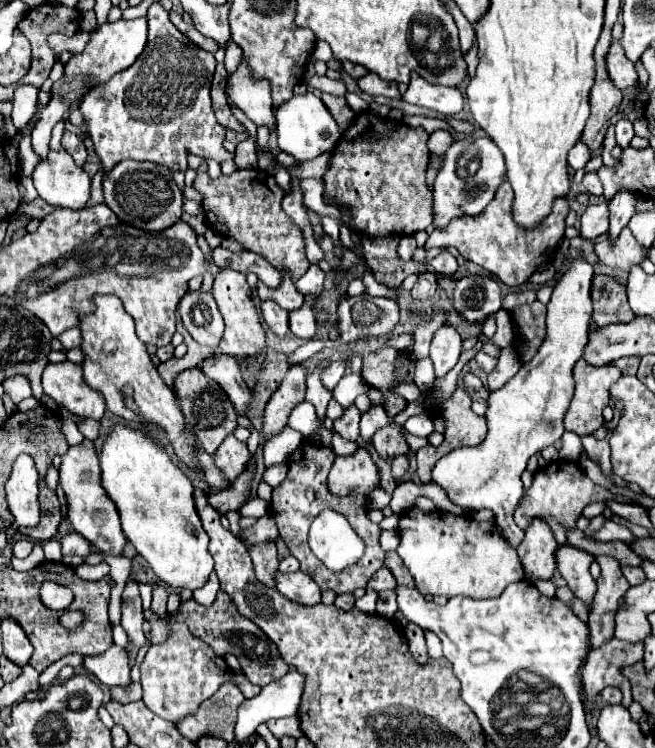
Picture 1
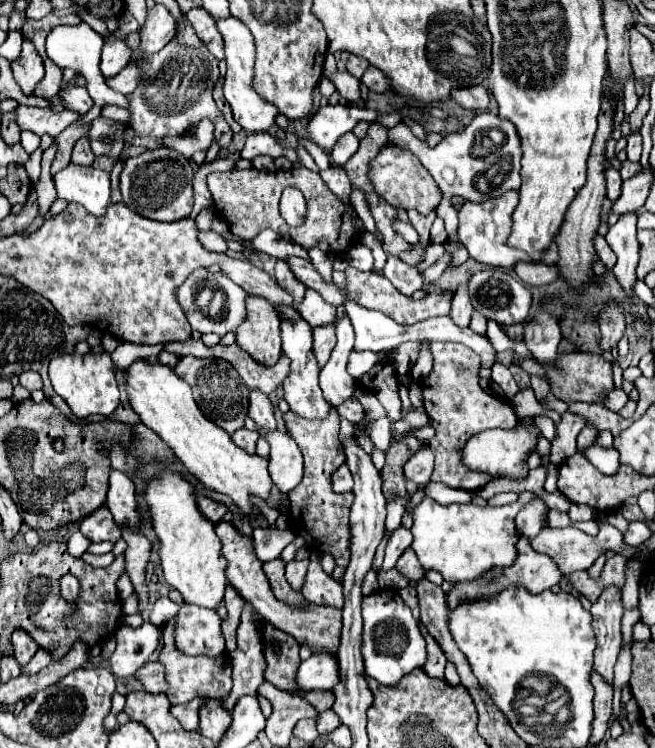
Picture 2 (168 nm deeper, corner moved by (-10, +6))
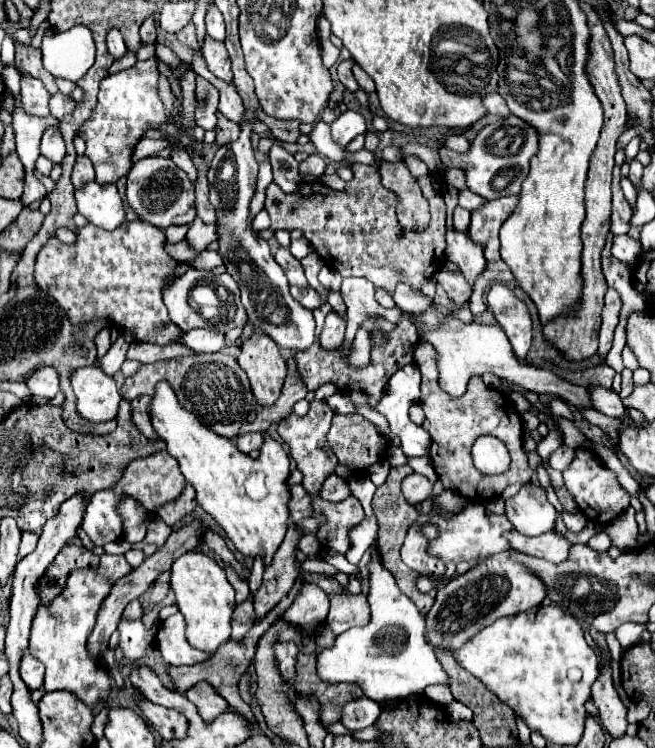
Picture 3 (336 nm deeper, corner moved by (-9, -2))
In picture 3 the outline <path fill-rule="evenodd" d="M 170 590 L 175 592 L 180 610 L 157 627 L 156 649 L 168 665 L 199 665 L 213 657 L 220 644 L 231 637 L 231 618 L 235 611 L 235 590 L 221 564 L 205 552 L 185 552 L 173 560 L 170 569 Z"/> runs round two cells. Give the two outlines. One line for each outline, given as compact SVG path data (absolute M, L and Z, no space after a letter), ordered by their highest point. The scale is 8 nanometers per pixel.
M185 552L173 560L170 569L170 590L175 592L176 604L180 610L180 614L184 617L186 623L186 640L194 648L214 654L220 644L224 644L231 637L231 618L235 611L235 590L225 575L225 569L221 568L221 564L211 558L205 552Z
M180 612L162 621L155 633L156 649L168 665L199 665L213 657L212 653L198 650L186 640L186 623Z

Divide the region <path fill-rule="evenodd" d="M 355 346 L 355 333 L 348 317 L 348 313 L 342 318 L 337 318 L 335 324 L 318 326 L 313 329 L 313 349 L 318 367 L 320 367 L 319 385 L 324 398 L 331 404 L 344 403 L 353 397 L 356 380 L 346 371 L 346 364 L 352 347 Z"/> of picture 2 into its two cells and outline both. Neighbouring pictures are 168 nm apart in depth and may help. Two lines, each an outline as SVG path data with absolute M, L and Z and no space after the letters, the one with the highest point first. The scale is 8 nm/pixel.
M348 313L335 320L335 337L334 351L319 374L323 396L333 405L353 397L356 383L355 378L346 371L350 352L355 346L355 333Z
M335 324L318 326L318 328L313 329L314 355L316 359L318 359L318 367L320 367L320 369L322 369L330 359L332 351L334 351L335 343Z

